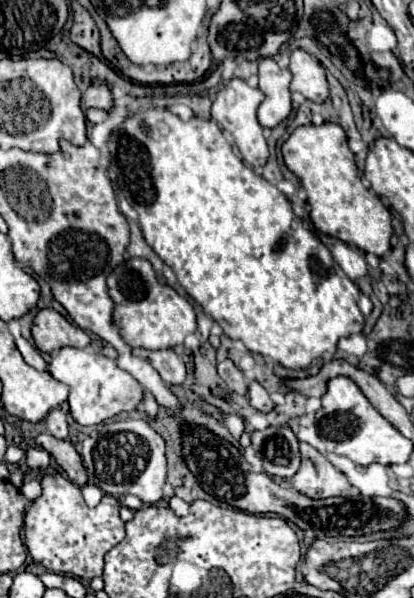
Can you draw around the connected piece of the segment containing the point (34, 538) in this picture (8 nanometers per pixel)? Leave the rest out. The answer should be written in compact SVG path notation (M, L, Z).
M63 473L43 475L43 493L33 501L25 515L25 545L31 557L53 573L63 573L91 581L103 575L103 557L125 537L125 523L119 517L119 499L103 495L97 509L89 509L81 489Z

